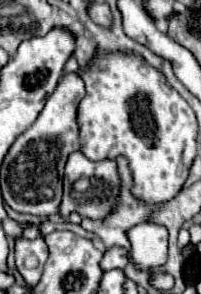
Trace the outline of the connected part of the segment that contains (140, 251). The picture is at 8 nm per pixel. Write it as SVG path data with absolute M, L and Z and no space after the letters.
M136 224L126 232L130 240L130 256L136 266L152 270L166 262L168 230L158 224Z

